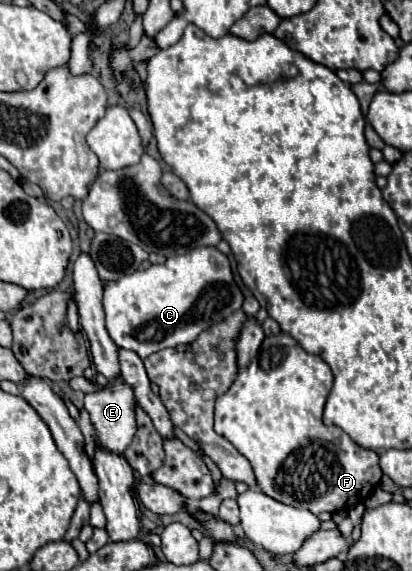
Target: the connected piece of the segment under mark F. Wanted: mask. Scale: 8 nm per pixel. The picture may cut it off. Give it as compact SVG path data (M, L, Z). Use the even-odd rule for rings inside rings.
M280 332L264 338L258 356L250 366L238 372L228 392L216 398L214 410L214 430L248 458L262 492L282 504L308 508L316 516L320 512L346 510L364 502L382 478L378 454L374 450L364 450L340 428L328 428L322 424L322 410L332 382L332 370L320 356L306 352L290 334ZM276 354L286 354L278 366Z

